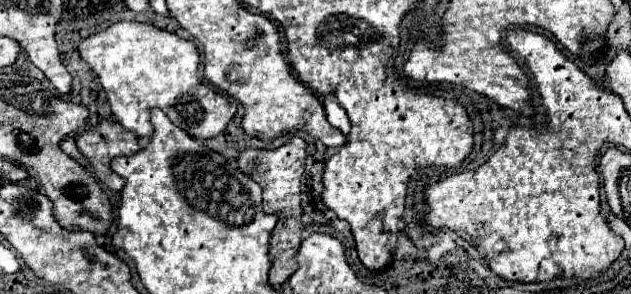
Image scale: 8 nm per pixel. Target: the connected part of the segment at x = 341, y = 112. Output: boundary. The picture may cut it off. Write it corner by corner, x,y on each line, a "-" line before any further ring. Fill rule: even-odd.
330,94
330,96
324,96
324,108
326,108
326,116
328,116
328,122
342,130
344,136
348,136
350,132
350,122
348,122
348,116
346,116
346,110
336,102
336,98

